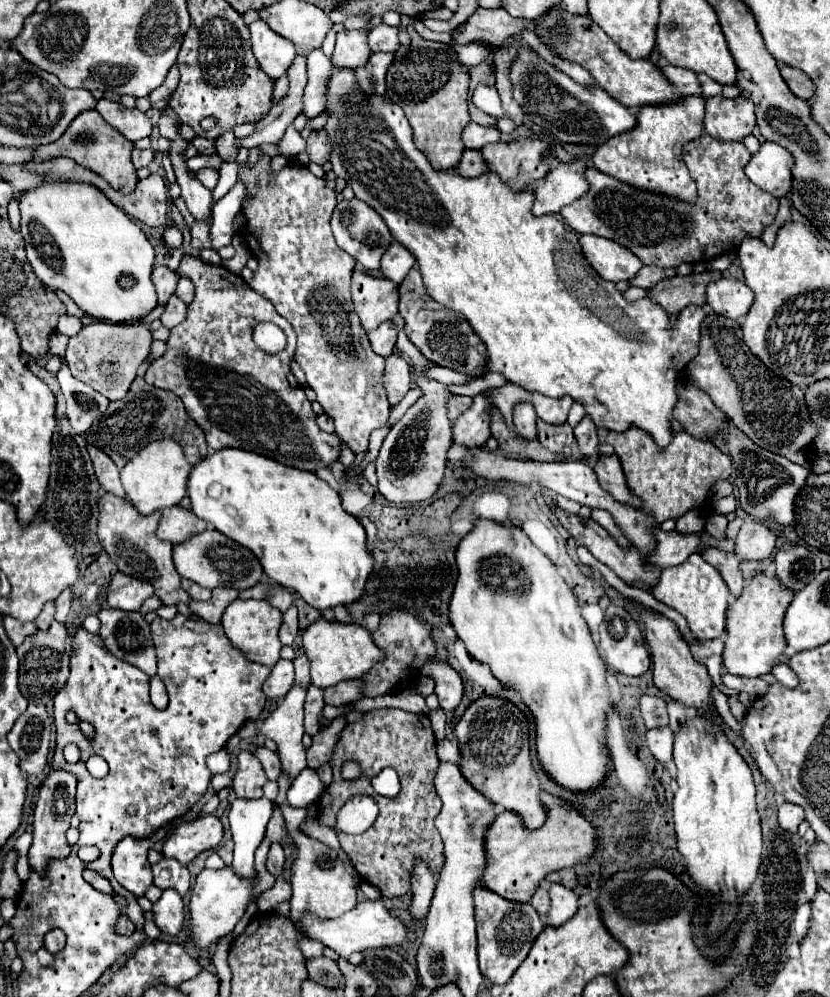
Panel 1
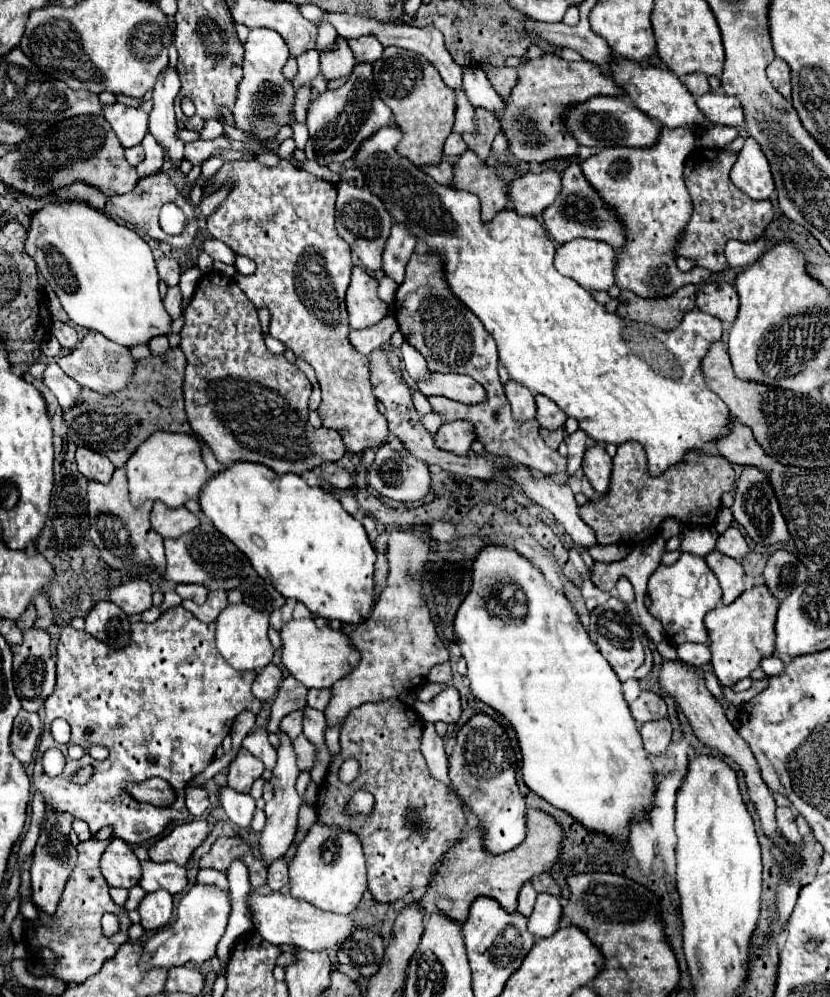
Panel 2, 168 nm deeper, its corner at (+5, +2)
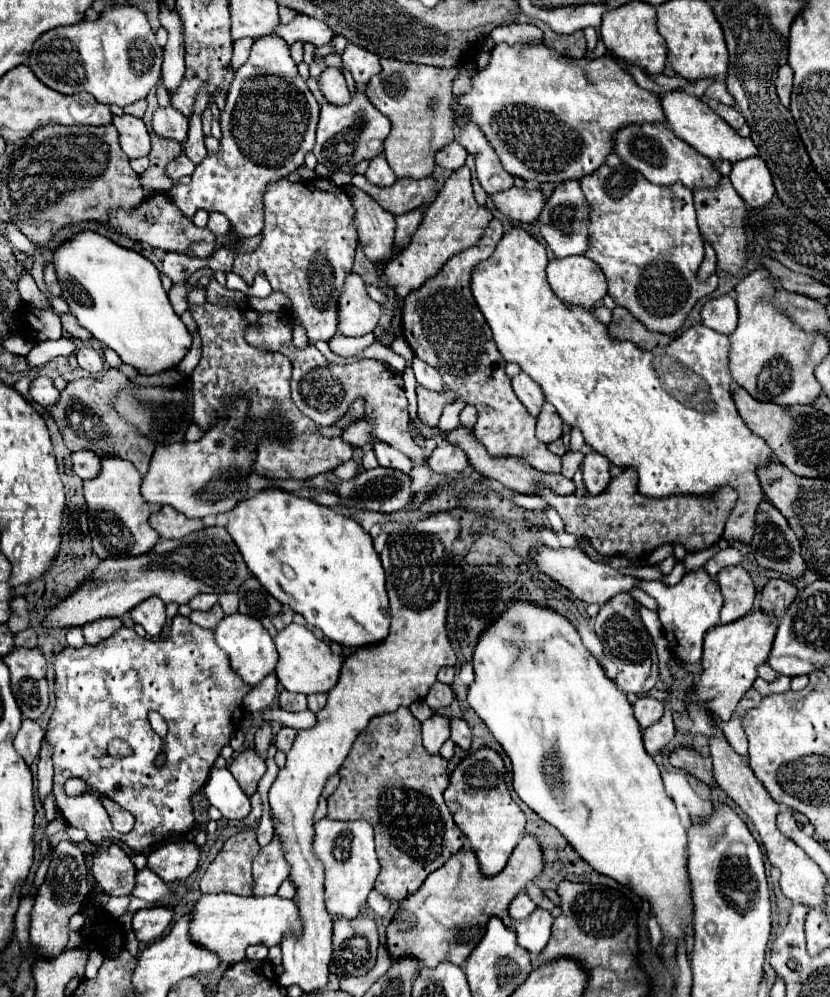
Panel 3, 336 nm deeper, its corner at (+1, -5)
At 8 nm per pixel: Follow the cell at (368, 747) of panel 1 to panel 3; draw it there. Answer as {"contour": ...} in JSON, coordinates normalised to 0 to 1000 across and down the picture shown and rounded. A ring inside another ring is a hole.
{"contour":[[[478,710],[476,714],[449,718],[445,728],[428,740],[420,758],[416,760],[411,772],[411,784],[406,792],[394,800],[399,822],[440,822],[452,830],[454,861],[459,875],[452,885],[452,893],[469,901],[471,905],[483,905],[507,891],[512,881],[534,869],[551,853],[560,851],[563,839],[548,826],[536,802],[534,792],[541,788],[539,762],[531,758],[519,758],[507,748],[507,724],[498,720],[493,710]]]}

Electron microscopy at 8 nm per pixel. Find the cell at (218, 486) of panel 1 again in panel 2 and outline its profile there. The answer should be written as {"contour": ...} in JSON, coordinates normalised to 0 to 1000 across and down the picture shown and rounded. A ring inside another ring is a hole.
{"contour":[[[283,464],[252,480],[242,492],[240,505],[257,527],[295,555],[305,571],[322,585],[334,589],[341,599],[358,601],[375,615],[389,621],[406,621],[418,627],[435,625],[447,617],[452,607],[452,553],[435,523],[423,519],[399,494],[389,492],[387,488],[372,488],[367,480],[355,474],[334,476],[319,466]]]}

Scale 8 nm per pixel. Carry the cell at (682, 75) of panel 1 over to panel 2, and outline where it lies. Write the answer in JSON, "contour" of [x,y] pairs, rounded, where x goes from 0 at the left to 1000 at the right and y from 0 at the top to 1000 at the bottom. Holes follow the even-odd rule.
{"contour":[[[833,73],[833,75],[823,77],[823,83],[837,97],[845,97],[845,95],[854,93],[854,89],[857,89],[854,81],[852,81],[852,77],[847,73]]]}

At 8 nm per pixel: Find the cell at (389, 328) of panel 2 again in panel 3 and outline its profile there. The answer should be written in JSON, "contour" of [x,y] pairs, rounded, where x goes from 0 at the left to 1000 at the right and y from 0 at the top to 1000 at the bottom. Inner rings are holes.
{"contour":[[[449,333],[433,337],[433,339],[418,339],[418,337],[406,335],[396,341],[396,349],[408,357],[433,357],[449,343],[454,343],[454,337]]]}

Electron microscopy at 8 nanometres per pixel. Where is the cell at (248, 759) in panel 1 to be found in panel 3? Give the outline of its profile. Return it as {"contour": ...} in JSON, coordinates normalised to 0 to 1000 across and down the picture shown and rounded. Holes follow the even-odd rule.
{"contour":[[[295,752],[278,764],[276,774],[288,785],[290,792],[298,798],[305,798],[310,794],[312,782],[319,776],[319,764],[314,764],[310,756],[305,756],[305,752]]]}

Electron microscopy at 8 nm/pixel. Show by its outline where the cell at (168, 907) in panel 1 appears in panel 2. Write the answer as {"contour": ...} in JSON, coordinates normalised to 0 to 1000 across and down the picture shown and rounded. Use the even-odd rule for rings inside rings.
{"contour":[[[187,894],[187,896],[177,896],[167,910],[165,910],[167,918],[170,918],[170,930],[175,934],[189,934],[196,932],[208,916],[208,900],[201,894]]]}

